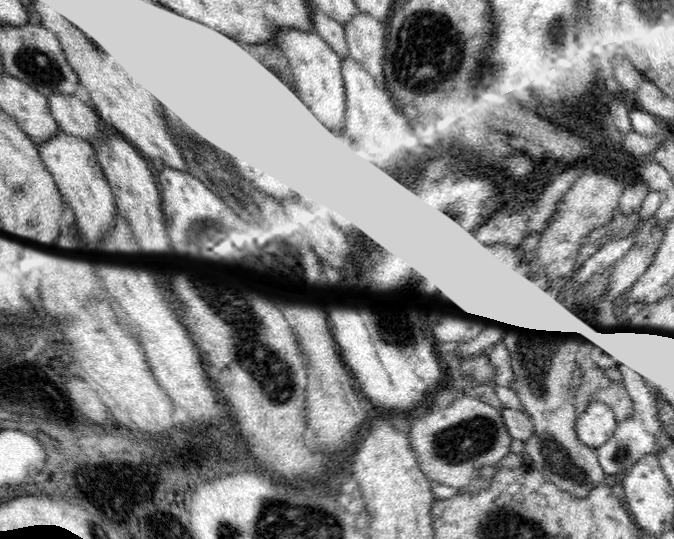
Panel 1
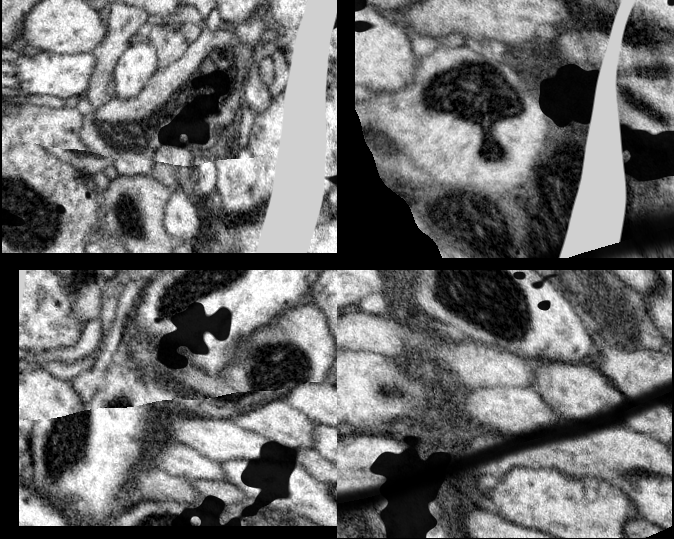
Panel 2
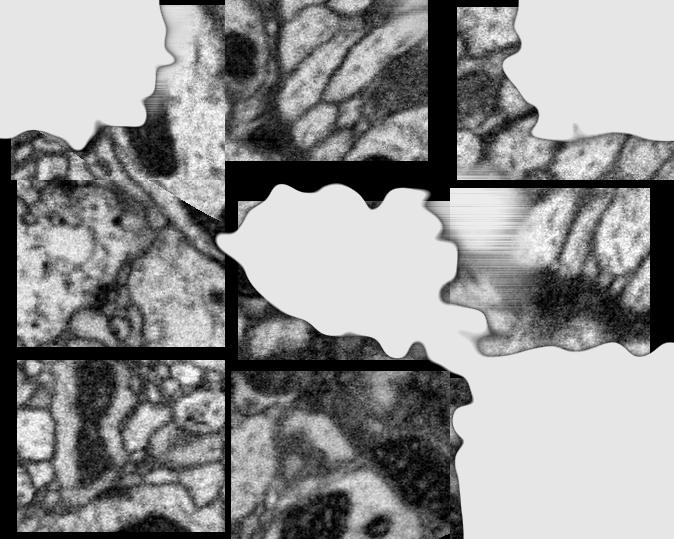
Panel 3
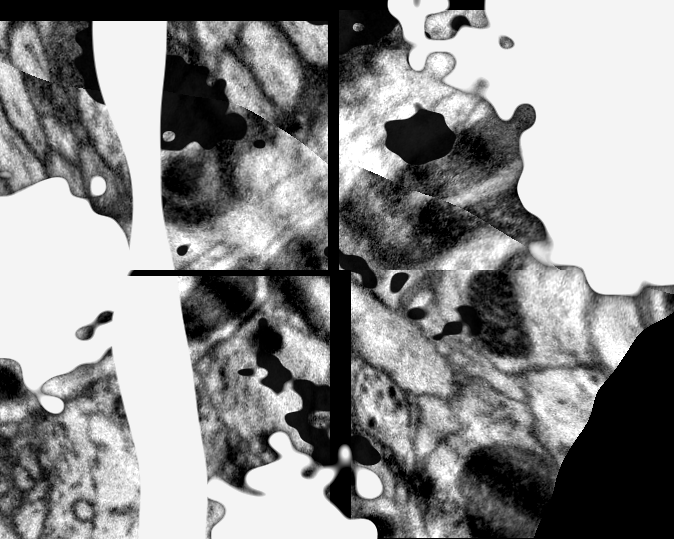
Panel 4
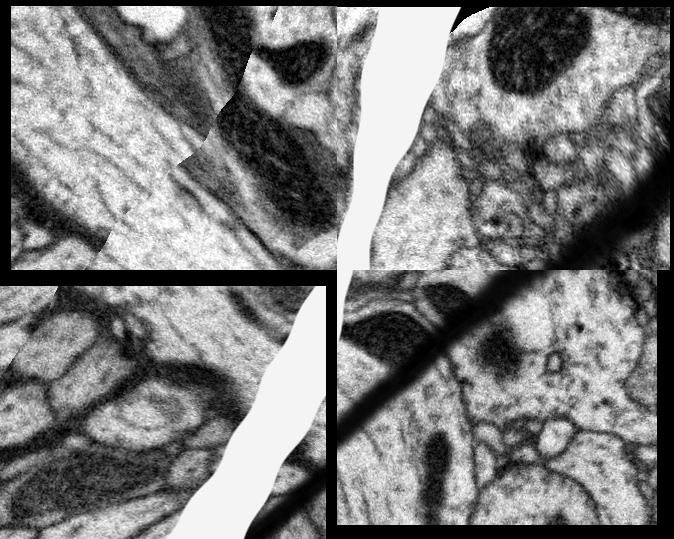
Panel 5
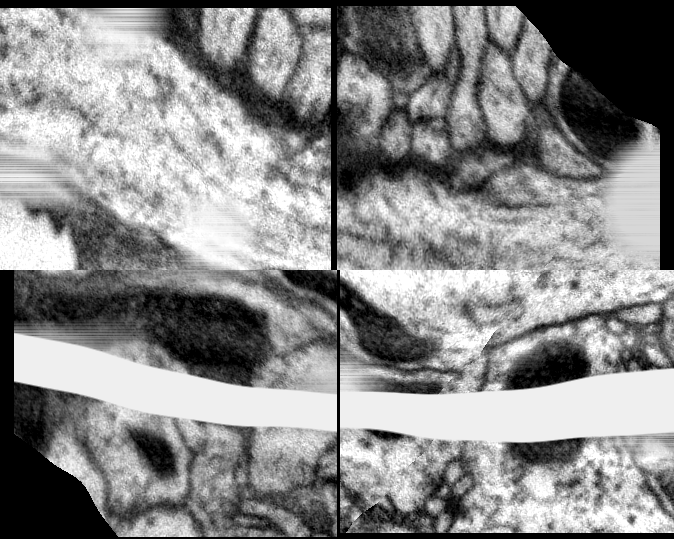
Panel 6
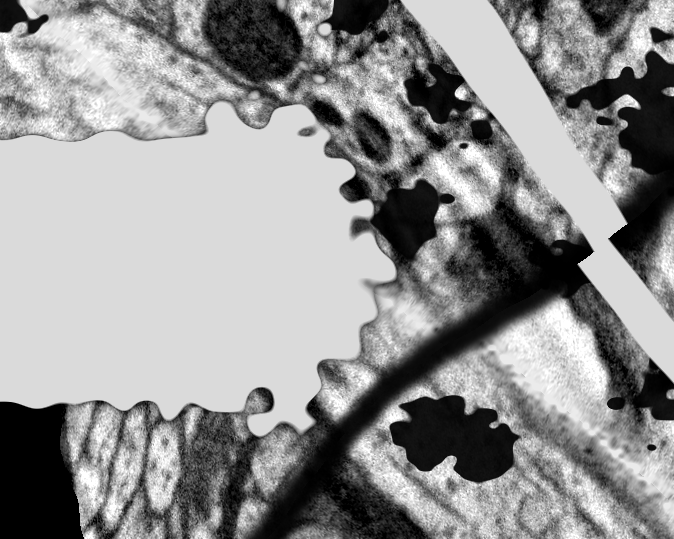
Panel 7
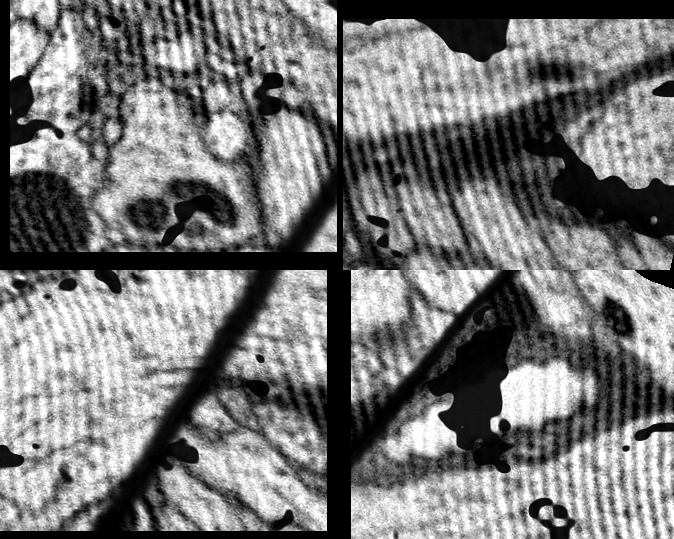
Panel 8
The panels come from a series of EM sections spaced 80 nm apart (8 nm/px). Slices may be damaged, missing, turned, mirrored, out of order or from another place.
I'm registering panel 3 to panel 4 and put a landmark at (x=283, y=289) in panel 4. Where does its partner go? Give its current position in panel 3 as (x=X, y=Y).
(x=274, y=329)

